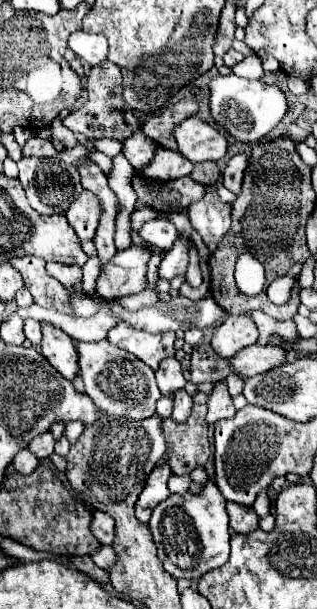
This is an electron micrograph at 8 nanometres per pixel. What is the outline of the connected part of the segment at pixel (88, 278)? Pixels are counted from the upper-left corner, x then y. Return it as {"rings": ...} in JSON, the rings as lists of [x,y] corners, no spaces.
{"rings":[[[95,256],[89,258],[87,264],[83,266],[83,286],[81,286],[83,294],[95,294],[95,280],[97,280],[99,272],[101,272],[101,268],[99,268],[97,258]]]}

